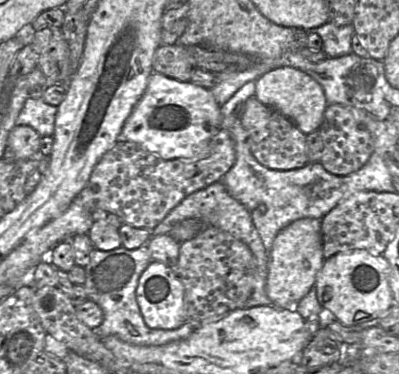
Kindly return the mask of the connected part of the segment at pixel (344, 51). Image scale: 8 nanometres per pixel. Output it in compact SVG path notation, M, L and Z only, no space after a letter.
M328 21L318 28L305 31L308 34L317 33L321 37L323 41L322 51L328 58L352 54L351 41L355 34L352 25L337 26Z

